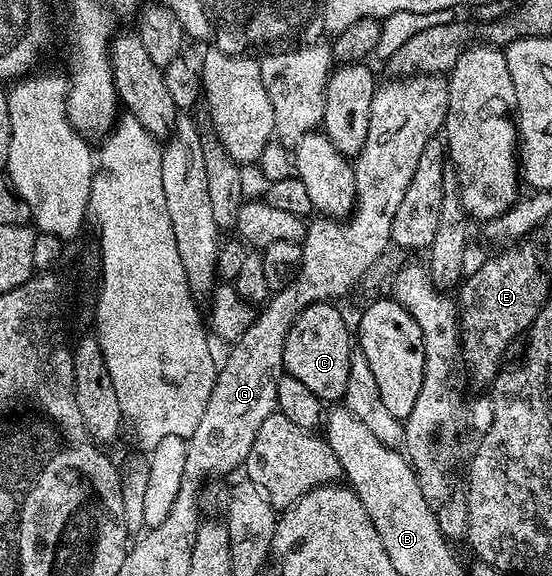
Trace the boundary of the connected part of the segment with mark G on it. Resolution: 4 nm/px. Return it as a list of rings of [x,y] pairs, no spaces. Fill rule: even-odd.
[[[417,74],[406,80],[391,81],[395,82],[387,82],[384,86],[382,83],[369,100],[365,144],[353,158],[356,192],[354,210],[346,220],[336,221],[334,218],[319,216],[312,226],[310,223],[306,227],[301,239],[303,259],[298,274],[282,290],[268,297],[265,305],[256,313],[255,321],[230,347],[231,352],[224,366],[222,363],[216,373],[205,414],[201,416],[193,436],[187,439],[182,476],[195,478],[195,492],[198,495],[207,481],[225,478],[225,475],[238,467],[240,469],[246,463],[258,429],[269,416],[278,411],[277,389],[285,373],[285,340],[295,317],[306,306],[311,306],[320,299],[339,300],[335,298],[341,297],[386,252],[387,246],[392,245],[393,216],[397,216],[397,208],[401,208],[401,196],[405,196],[405,188],[409,188],[409,180],[413,180],[413,172],[417,172],[417,160],[421,160],[425,144],[429,144],[429,140],[433,140],[444,129],[449,112],[449,88],[447,78],[441,74]]]

